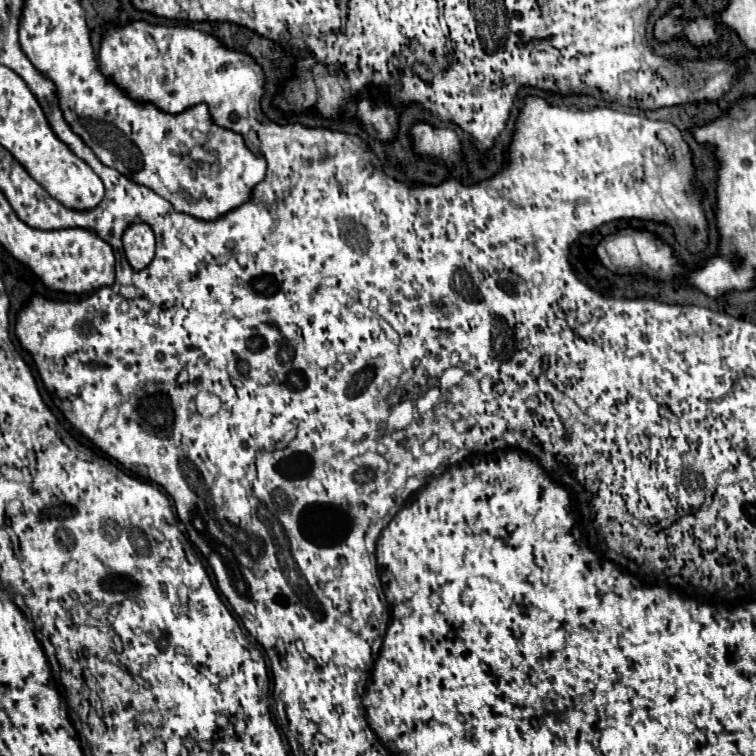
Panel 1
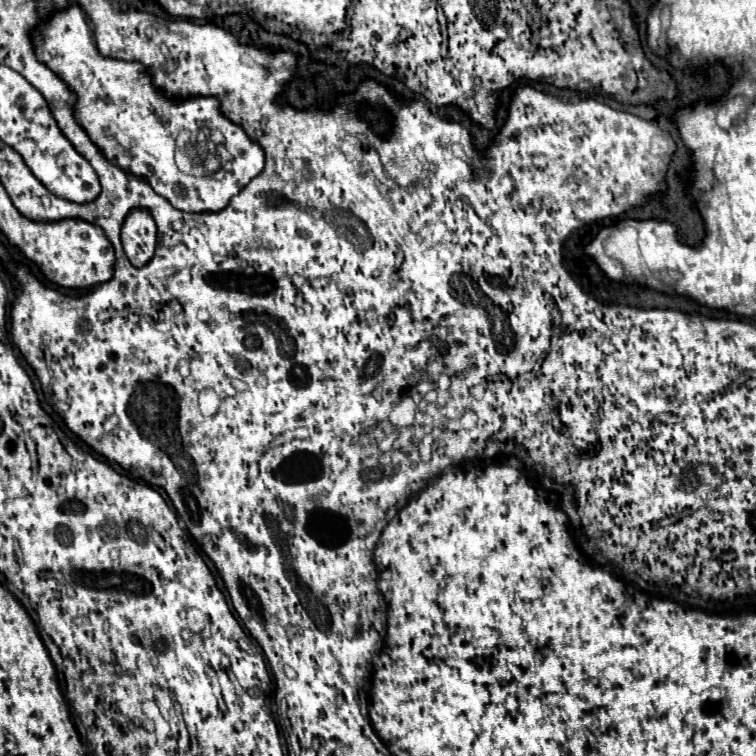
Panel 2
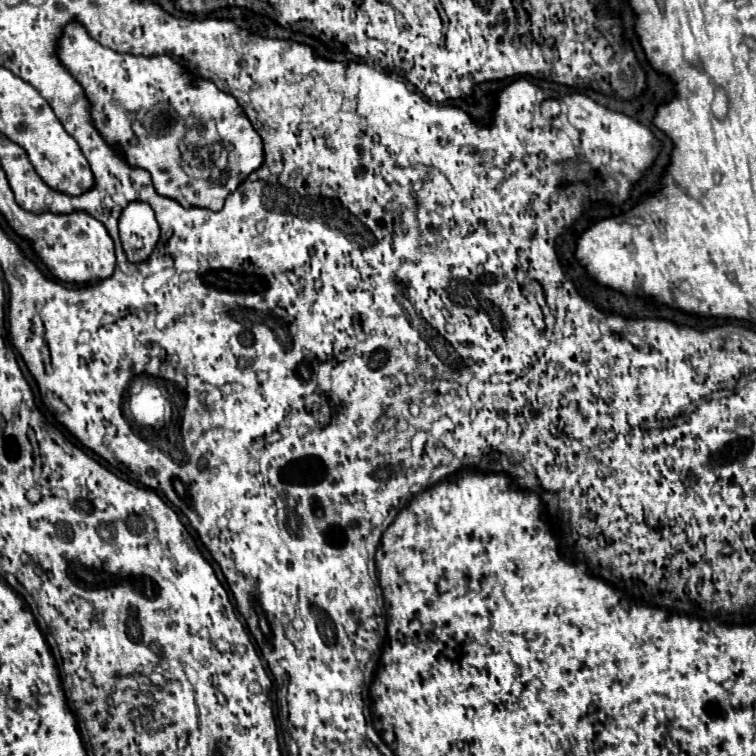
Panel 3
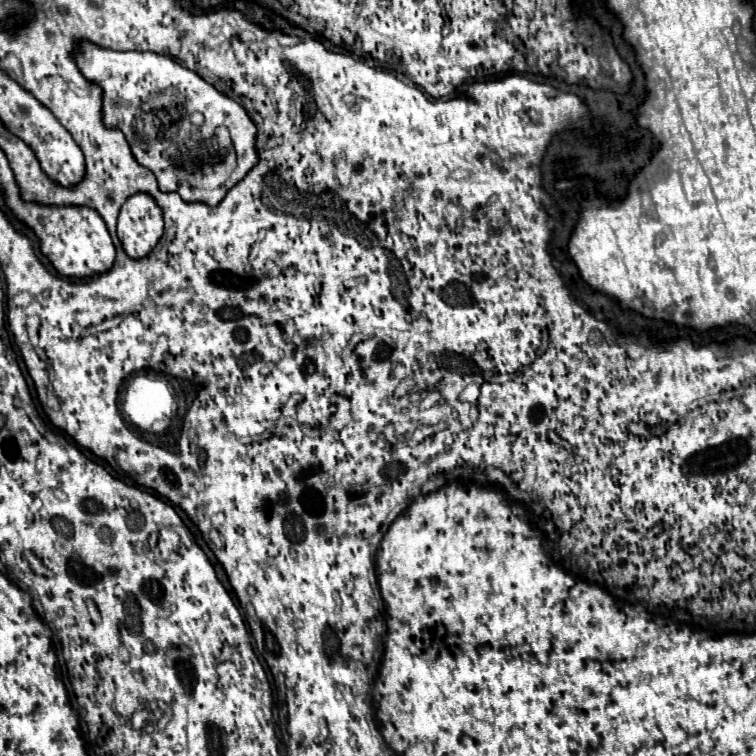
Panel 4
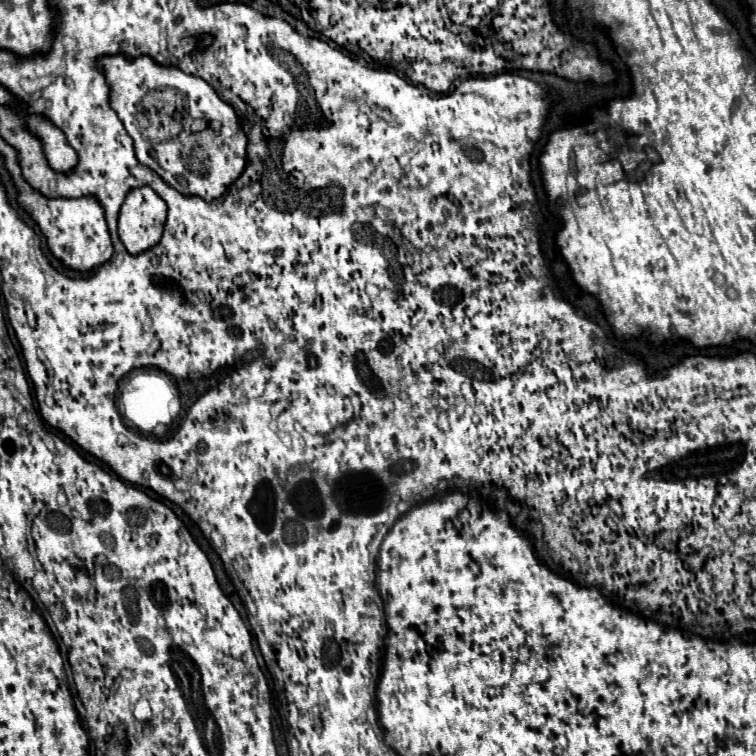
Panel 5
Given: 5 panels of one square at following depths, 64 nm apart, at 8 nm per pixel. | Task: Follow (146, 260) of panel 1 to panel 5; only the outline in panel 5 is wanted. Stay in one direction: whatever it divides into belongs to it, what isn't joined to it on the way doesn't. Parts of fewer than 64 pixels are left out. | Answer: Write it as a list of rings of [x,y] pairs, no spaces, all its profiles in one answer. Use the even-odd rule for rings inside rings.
[[[148,186],[132,188],[120,208],[118,236],[130,254],[140,254],[160,242],[164,222],[164,200]]]

